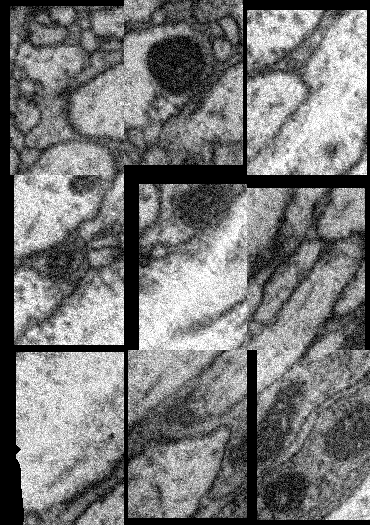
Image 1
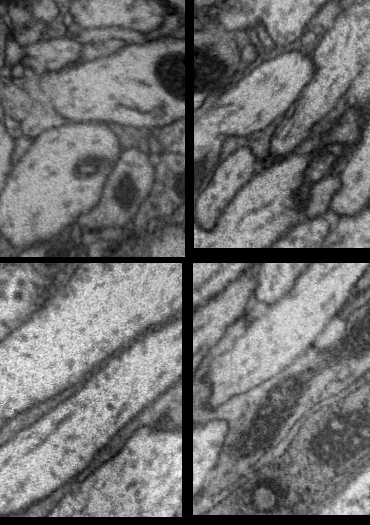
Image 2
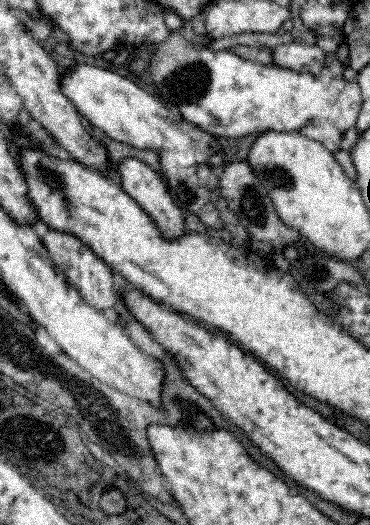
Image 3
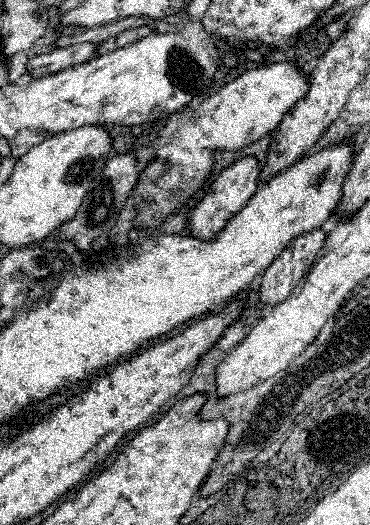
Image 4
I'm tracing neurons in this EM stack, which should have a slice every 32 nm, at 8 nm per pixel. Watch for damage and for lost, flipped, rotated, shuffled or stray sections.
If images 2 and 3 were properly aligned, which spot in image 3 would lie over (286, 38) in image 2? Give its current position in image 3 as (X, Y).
(88, 49)

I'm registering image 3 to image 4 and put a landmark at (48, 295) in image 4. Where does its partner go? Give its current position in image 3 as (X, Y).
(317, 309)

